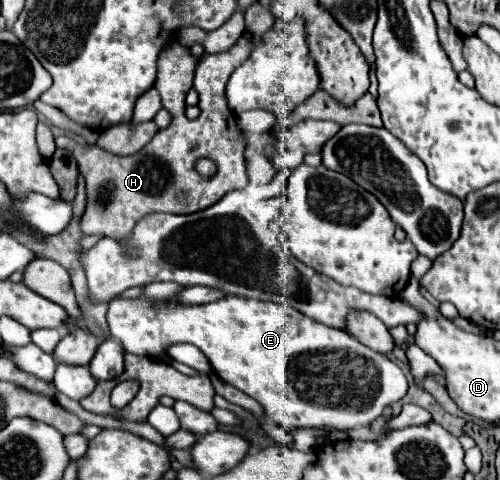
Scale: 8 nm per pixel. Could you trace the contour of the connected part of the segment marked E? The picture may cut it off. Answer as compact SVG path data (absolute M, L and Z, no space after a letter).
M224 296L210 304L198 306L176 306L168 302L152 302L146 298L136 300L112 300L106 314L110 334L116 338L126 352L140 356L164 356L166 348L176 342L194 344L204 352L212 364L214 374L226 384L252 396L266 414L280 426L334 426L334 428L358 428L370 426L378 416L382 416L384 406L398 402L406 390L408 382L404 372L388 360L384 354L378 354L364 344L360 344L348 332L330 328L322 322L316 322L302 312L274 302L250 300Z

